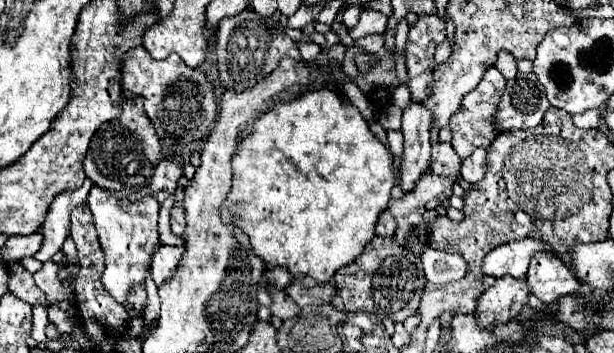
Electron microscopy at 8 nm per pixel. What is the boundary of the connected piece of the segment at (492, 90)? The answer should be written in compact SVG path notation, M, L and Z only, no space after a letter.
M491 67L491 69L487 69L487 73L485 73L483 79L479 81L479 85L477 85L471 93L467 93L467 95L463 97L457 115L455 115L455 117L451 119L451 123L449 123L449 127L451 127L451 131L453 131L453 141L451 141L451 145L453 145L455 153L457 153L461 159L467 159L477 147L487 149L487 147L491 145L491 141L495 139L497 133L495 133L493 125L491 125L491 117L493 117L495 111L497 111L497 105L499 105L499 99L501 99L503 89L505 89L505 77L503 77L495 67Z

